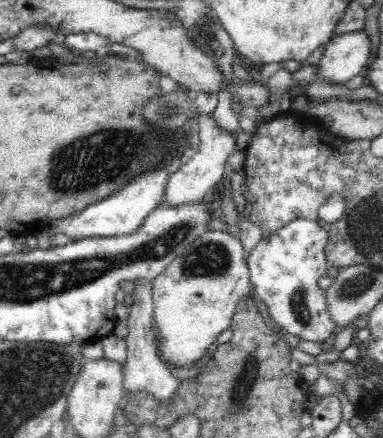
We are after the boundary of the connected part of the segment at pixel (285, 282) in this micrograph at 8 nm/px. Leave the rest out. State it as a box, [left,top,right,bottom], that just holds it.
[247,219,335,345]

